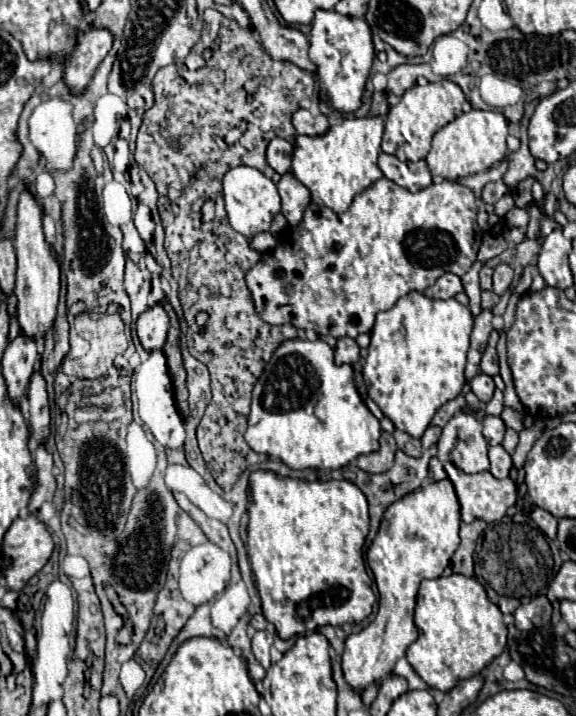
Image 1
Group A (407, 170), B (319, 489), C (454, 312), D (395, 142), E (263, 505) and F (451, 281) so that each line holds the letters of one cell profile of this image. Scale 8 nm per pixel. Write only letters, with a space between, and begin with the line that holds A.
A
B E
C
D
F

